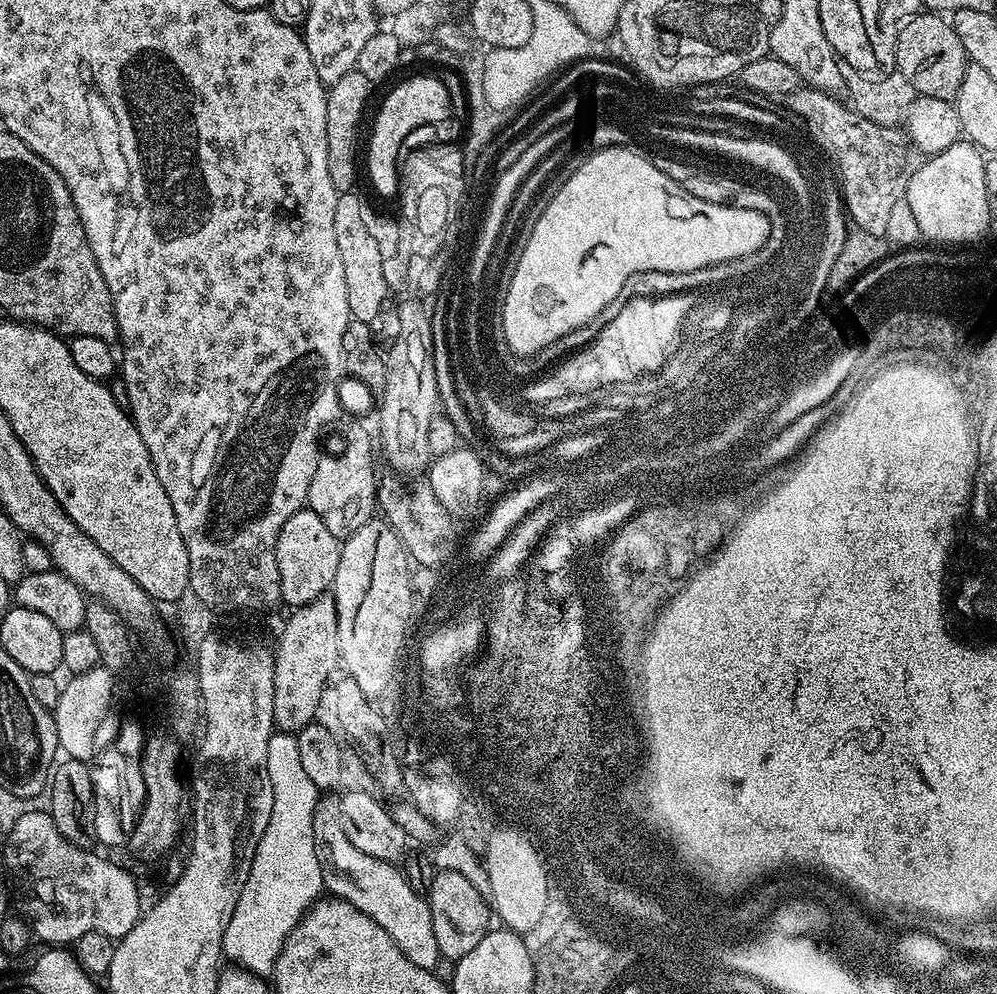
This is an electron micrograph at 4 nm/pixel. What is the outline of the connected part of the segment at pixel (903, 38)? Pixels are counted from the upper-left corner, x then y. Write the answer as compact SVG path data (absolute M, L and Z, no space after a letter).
M927 10L912 16L904 23L898 34L894 59L895 71L903 74L906 82L910 82L910 86L914 86L919 95L946 101L955 97L970 63L951 23L943 15Z

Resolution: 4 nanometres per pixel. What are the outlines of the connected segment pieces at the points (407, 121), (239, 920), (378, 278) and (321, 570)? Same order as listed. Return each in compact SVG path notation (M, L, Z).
M439 75L412 76L409 80L404 80L389 90L388 97L381 102L380 109L376 112L376 121L372 124L372 137L369 140L367 137L366 140L366 148L368 144L368 180L378 195L395 197L399 193L400 169L398 165L401 163L402 153L405 151L404 143L407 142L408 135L418 131L419 128L426 127L427 124L435 126L451 115L450 94L446 94L446 86L442 86Z
M277 731L270 738L266 766L274 786L274 810L266 834L262 834L262 842L258 842L250 878L246 878L246 886L242 886L238 906L234 906L222 945L223 955L227 959L229 956L233 965L263 977L275 969L288 935L300 925L304 913L321 899L325 891L314 838L315 804L322 792L302 768L302 754L298 754L295 735Z
M355 191L337 195L334 210L334 238L338 238L338 254L342 257L342 267L346 273L346 298L350 302L350 314L353 320L371 325L372 319L382 310L382 302L386 300L386 280L390 276L387 271L384 271L385 249L376 240L373 225L368 225L368 220L364 217L364 208L356 195Z
M305 506L290 514L286 526L282 526L282 534L278 534L276 547L281 601L298 609L325 595L335 582L341 547L341 537L334 535L330 526L326 526L326 522L311 508Z

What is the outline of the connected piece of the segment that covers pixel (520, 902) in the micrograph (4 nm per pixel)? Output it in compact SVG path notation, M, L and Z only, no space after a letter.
M500 832L496 840L486 840L485 849L482 861L485 870L489 872L491 889L494 890L494 912L501 916L503 927L521 934L529 932L543 912L545 899L544 874L540 871L540 864L536 864L536 852L532 852L532 848L528 848L528 844L524 844L516 832Z

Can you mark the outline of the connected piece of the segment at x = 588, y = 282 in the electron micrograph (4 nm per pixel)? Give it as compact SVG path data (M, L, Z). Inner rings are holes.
M632 146L602 148L593 151L591 153L593 156L589 160L581 159L578 167L568 173L561 188L554 194L550 206L538 218L537 225L530 234L529 241L525 243L521 257L518 258L508 307L502 310L505 340L515 357L535 357L540 354L536 352L543 353L555 340L562 338L562 334L568 334L570 330L576 330L578 326L592 320L594 314L598 314L598 310L602 310L602 306L611 302L618 294L618 290L622 290L622 286L626 286L626 278L630 278L630 274L638 274L639 272L689 272L690 270L705 268L711 264L740 262L759 251L770 237L771 222L767 211L742 210L734 204L719 204L718 202L703 200L700 197L684 196L684 192L680 192L680 188L676 188L675 182L667 178L665 169L659 163L656 165L650 157L635 152L633 148Z

